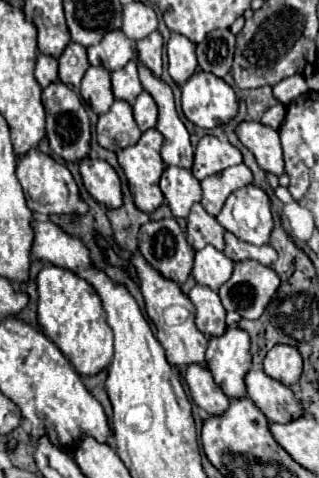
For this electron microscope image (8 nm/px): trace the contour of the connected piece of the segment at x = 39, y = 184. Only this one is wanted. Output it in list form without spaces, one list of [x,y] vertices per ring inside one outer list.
[[[43,154],[43,162],[31,162],[31,160],[19,160],[17,162],[17,180],[21,188],[27,194],[27,206],[37,216],[51,216],[51,214],[75,214],[85,216],[89,206],[81,200],[79,188],[71,176],[71,172],[63,166],[59,166],[53,158],[47,158]]]

